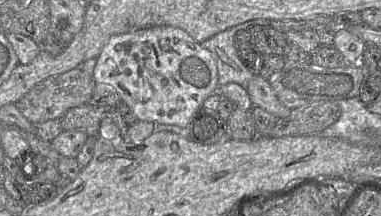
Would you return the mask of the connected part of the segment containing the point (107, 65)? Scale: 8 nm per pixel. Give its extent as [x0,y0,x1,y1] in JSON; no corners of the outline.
[93,26,219,127]

